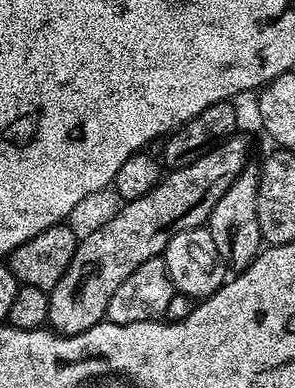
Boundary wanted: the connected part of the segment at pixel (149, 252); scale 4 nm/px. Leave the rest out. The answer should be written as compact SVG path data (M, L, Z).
M241 136L224 140L216 148L201 154L192 164L179 170L163 173L162 179L152 188L152 192L144 192L136 200L119 205L119 210L107 220L103 226L95 228L91 234L82 234L76 252L72 256L72 264L68 264L68 272L60 276L60 280L48 291L48 316L46 321L49 329L55 334L79 334L103 321L108 308L108 300L112 300L112 292L140 268L148 260L165 255L172 236L197 226L205 227L210 221L212 208L216 208L216 200L232 188L232 180L240 176L240 172L251 161L250 142Z

